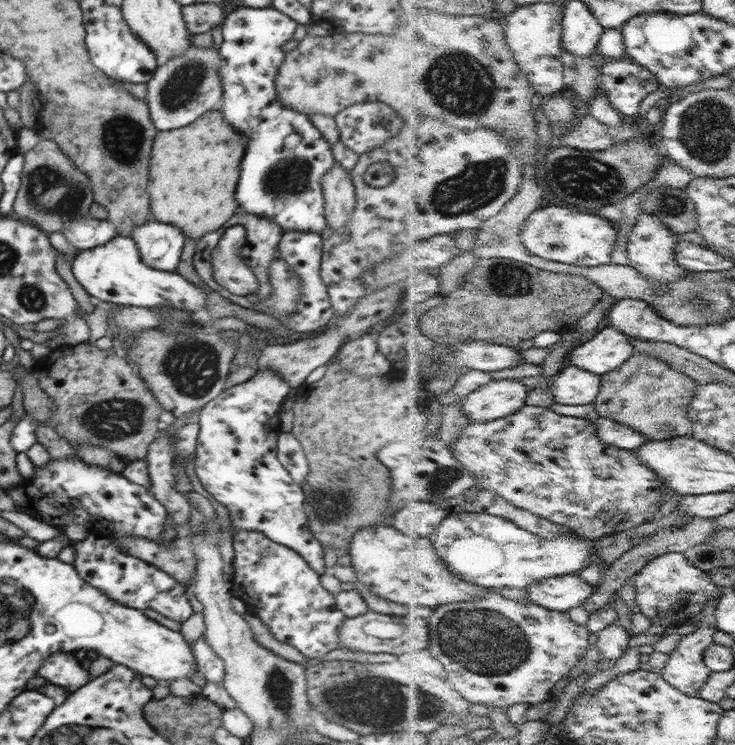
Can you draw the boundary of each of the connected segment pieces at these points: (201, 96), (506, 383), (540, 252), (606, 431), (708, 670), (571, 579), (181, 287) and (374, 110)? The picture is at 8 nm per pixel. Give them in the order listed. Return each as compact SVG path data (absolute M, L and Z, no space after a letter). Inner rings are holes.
M192 45L186 50L186 56L178 56L158 66L154 77L147 83L145 98L149 108L149 117L158 130L182 128L205 112L216 109L222 102L222 80L218 69L224 60L216 48L198 48Z
M522 379L494 380L466 397L465 411L473 422L512 416L528 404L531 390Z
M562 206L541 207L526 221L523 239L534 254L551 261L578 266L610 265L618 242L618 228L616 223L596 214Z
M601 416L596 422L601 428L601 437L611 445L636 451L652 440L641 430L613 418Z
M702 625L696 632L684 636L671 653L669 663L663 670L668 682L690 696L700 696L701 690L710 682L715 671L705 659L710 646L714 645L716 626Z
M570 574L535 582L528 588L528 596L540 606L569 613L573 608L583 606L596 587L582 576Z
M118 235L105 245L83 250L75 255L71 266L76 280L92 300L137 307L170 307L192 312L205 310L206 295L181 274L158 270L142 262L132 237Z
M370 100L350 105L334 117L340 130L339 140L359 156L384 146L406 121L382 101Z

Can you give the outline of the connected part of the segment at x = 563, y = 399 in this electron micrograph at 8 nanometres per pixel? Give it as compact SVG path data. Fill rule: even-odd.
M570 365L556 375L552 390L557 402L571 405L592 404L597 401L603 387L603 375Z

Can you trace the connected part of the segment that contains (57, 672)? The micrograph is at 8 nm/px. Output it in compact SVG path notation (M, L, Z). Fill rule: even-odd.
M72 654L50 656L38 670L37 676L54 685L64 686L68 692L78 690L89 681L88 672L78 664L76 658L72 658Z

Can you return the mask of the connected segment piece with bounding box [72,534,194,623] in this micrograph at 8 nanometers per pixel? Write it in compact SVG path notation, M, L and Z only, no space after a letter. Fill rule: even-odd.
M90 534L84 541L73 546L75 556L72 566L78 576L88 584L131 609L151 608L178 623L185 622L194 614L188 603L189 593L186 586L149 563L122 554L116 547L108 538Z

